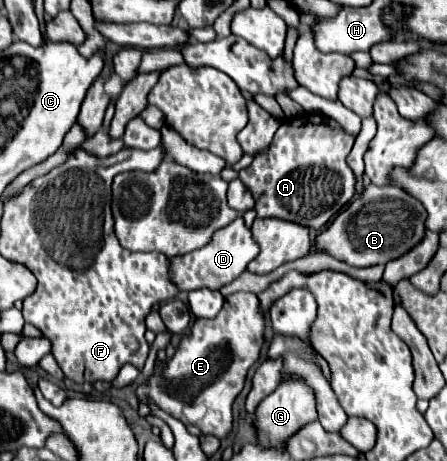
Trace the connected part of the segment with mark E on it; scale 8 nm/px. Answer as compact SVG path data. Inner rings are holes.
M254 293L228 295L214 319L196 319L192 323L174 357L164 361L166 369L162 373L152 371L150 379L134 389L138 403L154 403L184 425L196 425L204 435L224 439L232 429L232 403L244 387L248 369L260 355L262 331L264 315L258 311L258 297Z

